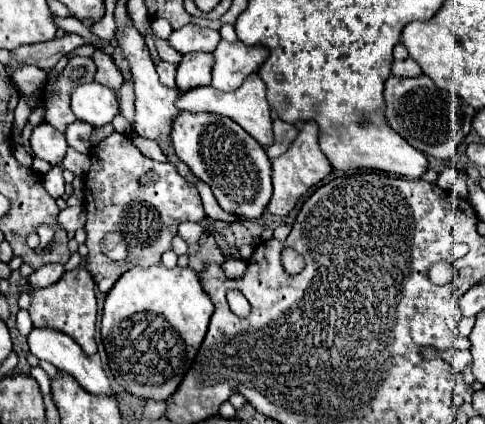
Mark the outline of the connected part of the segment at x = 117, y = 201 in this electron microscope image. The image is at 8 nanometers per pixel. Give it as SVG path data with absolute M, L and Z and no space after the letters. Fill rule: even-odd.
M113 132L109 138L105 138L103 142L99 142L93 150L91 150L91 170L85 176L85 200L83 200L83 208L87 214L87 224L85 224L85 232L87 232L87 248L89 248L89 256L85 262L87 272L93 276L97 288L101 292L109 292L113 288L113 284L119 280L121 274L125 274L127 270L141 266L141 268L149 268L161 262L161 254L171 250L171 240L177 234L177 226L185 220L191 222L201 222L205 218L205 210L203 210L203 202L201 196L197 192L197 188L187 182L183 176L179 176L177 168L171 162L155 162L145 158L125 134ZM107 232L123 232L131 252L127 256L127 260L123 262L113 262L109 260L103 252L101 252L101 240Z

